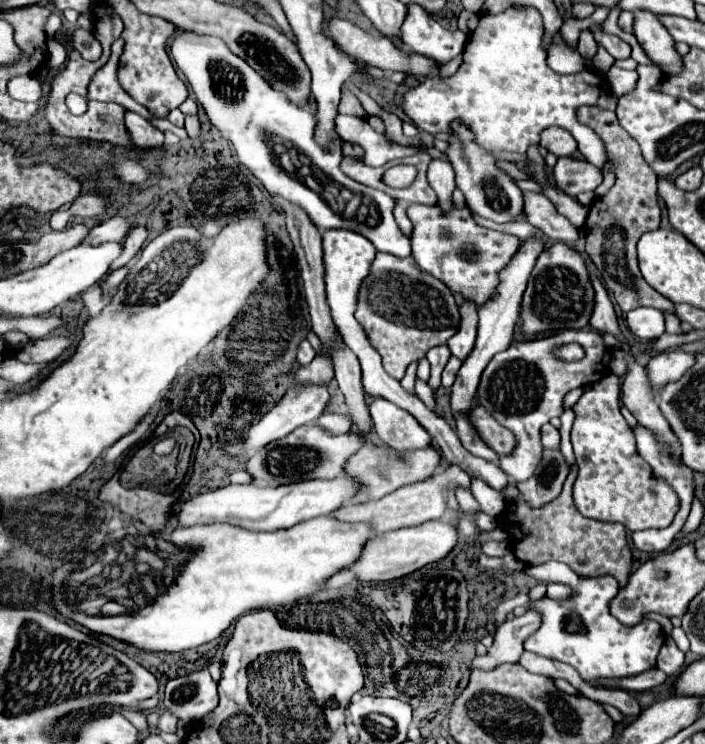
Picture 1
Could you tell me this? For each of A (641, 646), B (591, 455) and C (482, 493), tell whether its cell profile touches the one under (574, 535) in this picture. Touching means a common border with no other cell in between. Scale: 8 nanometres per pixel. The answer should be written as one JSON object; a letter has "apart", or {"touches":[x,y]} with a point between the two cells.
{"A":{"touches":[574,571]},"B":{"touches":[585,515]},"C":{"touches":[504,501]}}

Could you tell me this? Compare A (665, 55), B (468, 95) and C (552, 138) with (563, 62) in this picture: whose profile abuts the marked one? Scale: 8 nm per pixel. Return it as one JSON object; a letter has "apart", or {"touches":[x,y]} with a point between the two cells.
{"A":"apart","B":{"touches":[563,73]},"C":"apart"}

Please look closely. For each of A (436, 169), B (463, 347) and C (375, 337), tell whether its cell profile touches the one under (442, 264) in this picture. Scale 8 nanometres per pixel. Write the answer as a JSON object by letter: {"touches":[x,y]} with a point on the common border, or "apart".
{"A":{"touches":[443,210]},"B":{"touches":[472,300]},"C":{"touches":[432,274]}}

